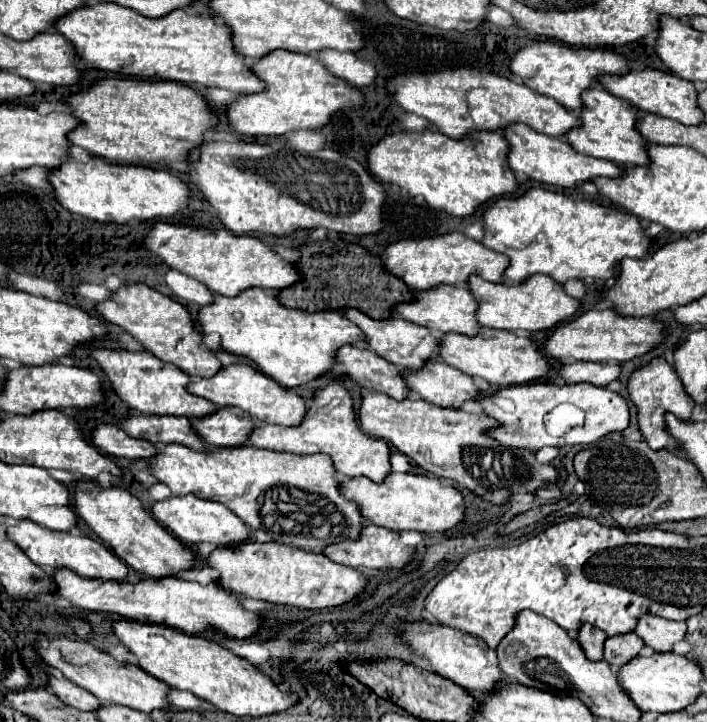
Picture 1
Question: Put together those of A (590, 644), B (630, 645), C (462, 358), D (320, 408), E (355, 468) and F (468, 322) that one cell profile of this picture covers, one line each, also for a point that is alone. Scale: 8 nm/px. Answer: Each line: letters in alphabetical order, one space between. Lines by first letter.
A
B
C
D E
F

